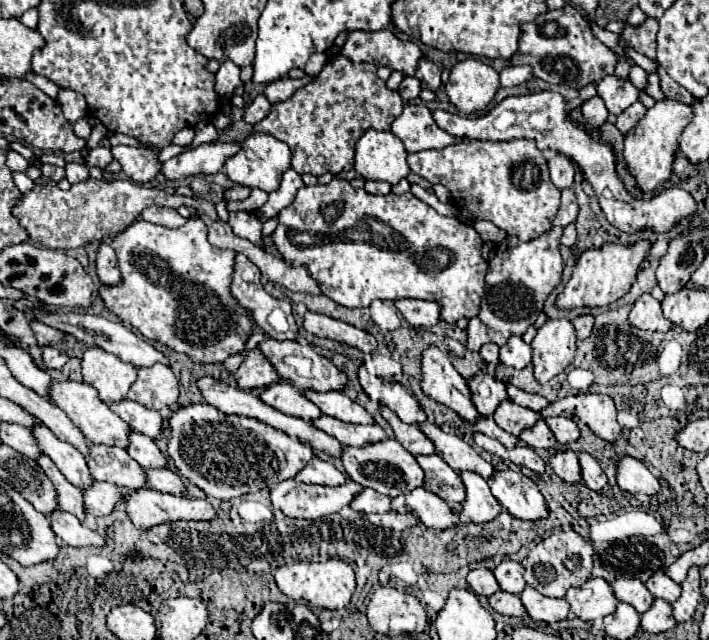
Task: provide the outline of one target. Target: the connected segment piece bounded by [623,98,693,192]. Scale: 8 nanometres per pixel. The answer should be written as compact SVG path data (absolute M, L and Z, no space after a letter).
M663 100L657 102L653 108L647 110L647 114L639 120L639 124L625 136L623 144L623 158L627 164L627 170L631 176L637 180L637 188L641 192L653 192L659 188L669 176L673 174L671 164L673 164L673 152L677 148L677 140L683 132L683 128L691 122L693 110L677 100Z

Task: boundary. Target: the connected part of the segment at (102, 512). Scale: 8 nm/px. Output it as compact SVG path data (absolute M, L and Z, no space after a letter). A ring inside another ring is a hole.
M93 482L91 488L83 490L85 508L93 516L109 516L117 502L125 502L125 494L121 488L111 486L107 482Z

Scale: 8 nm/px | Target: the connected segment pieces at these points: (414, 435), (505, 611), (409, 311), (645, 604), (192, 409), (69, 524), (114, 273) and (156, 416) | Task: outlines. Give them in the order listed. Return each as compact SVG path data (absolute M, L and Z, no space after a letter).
M381 408L381 416L391 424L395 438L403 444L403 448L407 448L411 454L433 454L435 446L433 442L419 430L419 426L415 424L405 424L399 420L399 416L389 410L389 408Z
M503 590L495 592L495 594L489 598L489 606L491 606L495 612L503 614L503 616L525 616L525 608L523 608L519 596L507 594L507 592L503 592Z
M401 298L401 300L395 300L395 306L411 326L425 326L427 328L427 326L433 326L441 320L441 316L439 316L441 306L437 302Z
M621 578L621 580L613 582L611 586L613 586L617 600L631 604L639 614L647 612L653 604L653 596L645 588L645 584L637 578Z
M193 404L177 410L171 420L167 452L181 476L197 484L207 496L231 500L249 492L271 488L277 482L295 478L315 456L313 450L255 418L229 416L211 404Z
M55 510L51 516L51 528L53 532L69 546L105 546L105 540L95 532L85 528L73 514L67 514L63 510Z
M101 244L99 246L99 254L97 254L97 274L99 274L101 282L105 282L105 284L113 284L115 286L115 284L121 282L121 274L119 274L115 250L109 244Z
M121 400L117 404L109 404L111 410L123 418L133 430L157 440L163 436L163 418L157 410L147 410L145 406L133 400Z

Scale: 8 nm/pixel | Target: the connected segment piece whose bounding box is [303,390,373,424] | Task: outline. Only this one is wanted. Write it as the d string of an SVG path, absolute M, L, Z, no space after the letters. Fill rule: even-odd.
M307 390L303 392L305 398L309 398L313 404L321 408L323 414L339 418L343 422L353 422L353 424L373 424L371 414L361 408L357 402L347 398L343 392L313 392Z

